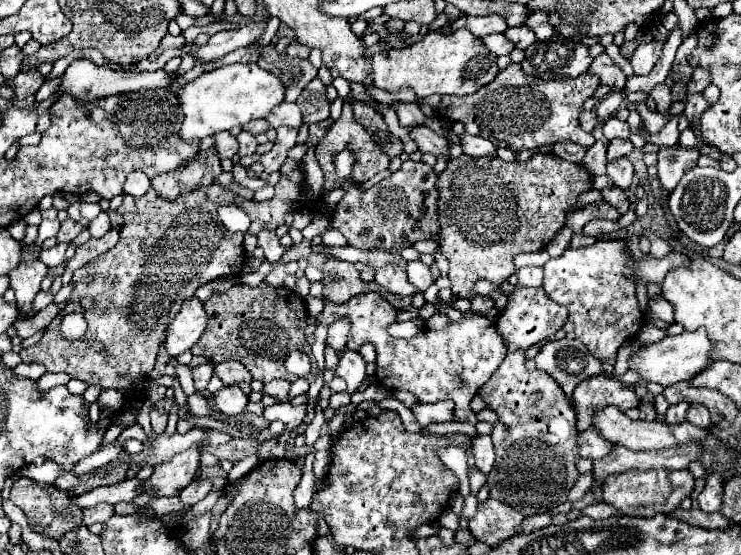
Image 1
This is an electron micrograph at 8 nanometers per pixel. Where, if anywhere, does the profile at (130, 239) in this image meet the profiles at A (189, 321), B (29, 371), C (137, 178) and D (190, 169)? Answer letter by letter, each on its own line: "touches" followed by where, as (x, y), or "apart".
A: touches (174, 318)
B: touches (36, 363)
C: touches (137, 197)
D: touches (178, 196)

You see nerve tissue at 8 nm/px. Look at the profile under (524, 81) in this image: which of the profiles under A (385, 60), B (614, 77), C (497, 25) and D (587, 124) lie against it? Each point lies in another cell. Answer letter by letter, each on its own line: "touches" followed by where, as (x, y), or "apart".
A: touches (471, 93)
B: touches (595, 77)
C: apart
D: touches (580, 124)

